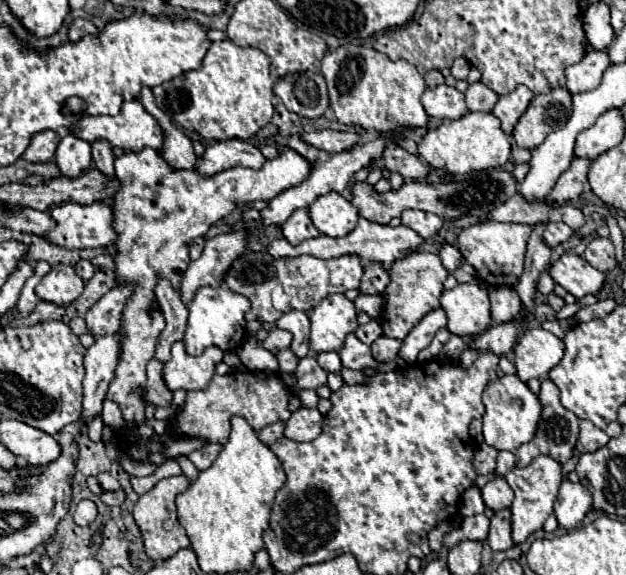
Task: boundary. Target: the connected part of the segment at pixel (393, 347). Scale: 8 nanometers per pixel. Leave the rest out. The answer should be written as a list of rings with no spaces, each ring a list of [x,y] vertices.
[[[382,335],[380,339],[376,339],[372,343],[372,355],[376,361],[392,361],[392,359],[396,359],[400,347],[402,347],[400,339],[392,339],[392,337]]]

